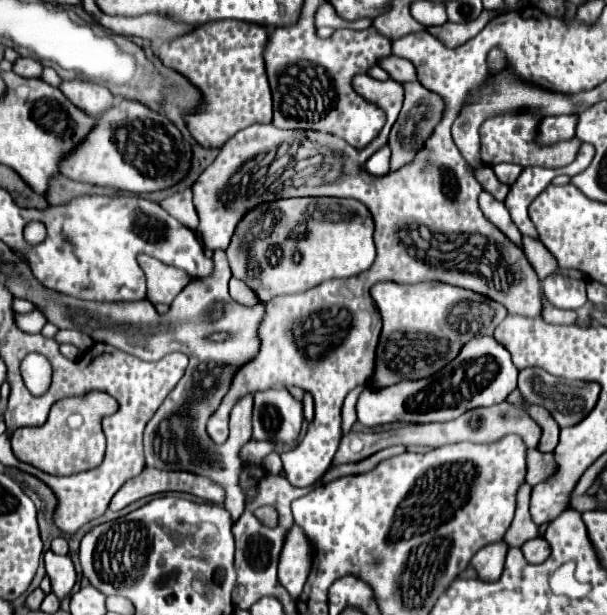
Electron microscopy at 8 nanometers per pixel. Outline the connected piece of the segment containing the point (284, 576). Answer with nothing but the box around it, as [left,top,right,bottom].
[279,525,311,599]

